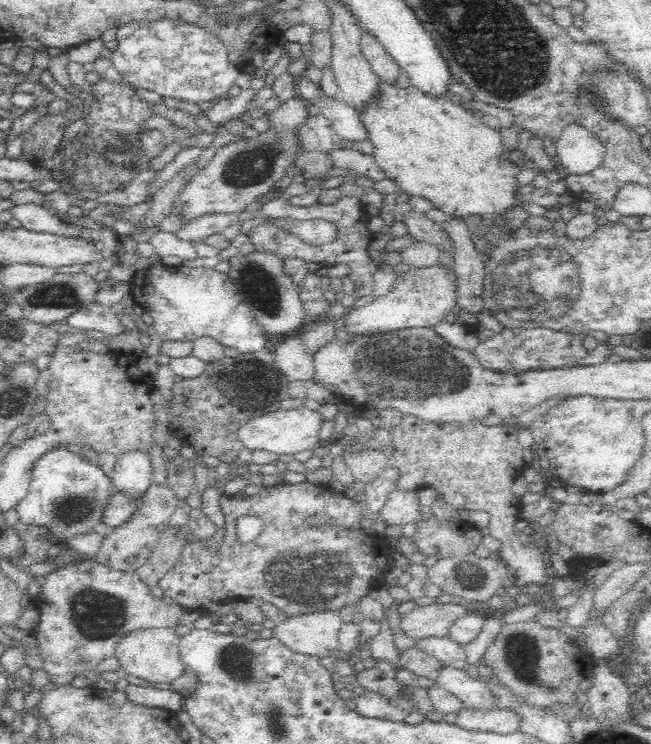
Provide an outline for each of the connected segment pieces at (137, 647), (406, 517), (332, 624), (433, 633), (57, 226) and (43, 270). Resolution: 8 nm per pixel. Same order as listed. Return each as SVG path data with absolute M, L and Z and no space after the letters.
M170 628L146 629L125 636L118 642L115 656L124 674L136 676L152 682L151 684L170 684L178 680L185 671L184 664L178 652L179 636Z
M398 485L394 486L386 493L386 500L377 510L376 515L388 528L412 524L419 515L416 491L405 490Z
M325 608L274 621L270 626L273 634L292 651L312 656L329 656L337 648L337 636L342 623L338 609Z
M454 602L415 606L410 614L401 618L402 630L416 640L426 637L448 637L450 627L470 609Z
M34 202L26 204L15 204L8 209L10 216L20 222L20 226L35 232L54 232L62 235L75 235L83 233L78 226L64 224L58 219L54 212L50 212Z
M32 263L9 264L1 269L1 275L4 277L2 285L13 292L29 284L46 282L58 273L57 268L44 265Z

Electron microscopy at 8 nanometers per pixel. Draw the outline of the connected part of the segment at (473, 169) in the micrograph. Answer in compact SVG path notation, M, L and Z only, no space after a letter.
M378 75L376 80L371 99L364 101L355 111L372 142L371 155L384 171L385 178L394 180L400 192L426 197L444 214L464 220L471 215L500 219L506 208L520 204L521 199L514 193L519 185L515 178L519 168L502 155L506 144L498 129L480 114L462 108L451 96L434 95L411 82L408 86L400 86L396 81L386 81Z

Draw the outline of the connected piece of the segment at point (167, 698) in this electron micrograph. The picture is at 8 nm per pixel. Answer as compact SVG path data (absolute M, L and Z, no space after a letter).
M128 685L124 693L130 701L151 708L164 708L178 712L182 705L182 697L176 690L164 690L140 685Z

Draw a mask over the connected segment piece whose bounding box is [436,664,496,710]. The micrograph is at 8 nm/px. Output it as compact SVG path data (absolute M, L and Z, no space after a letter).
M440 664L436 669L436 680L450 694L460 699L463 707L484 708L494 710L491 704L491 694L485 683L479 678L474 679L465 669L459 669L448 664Z

